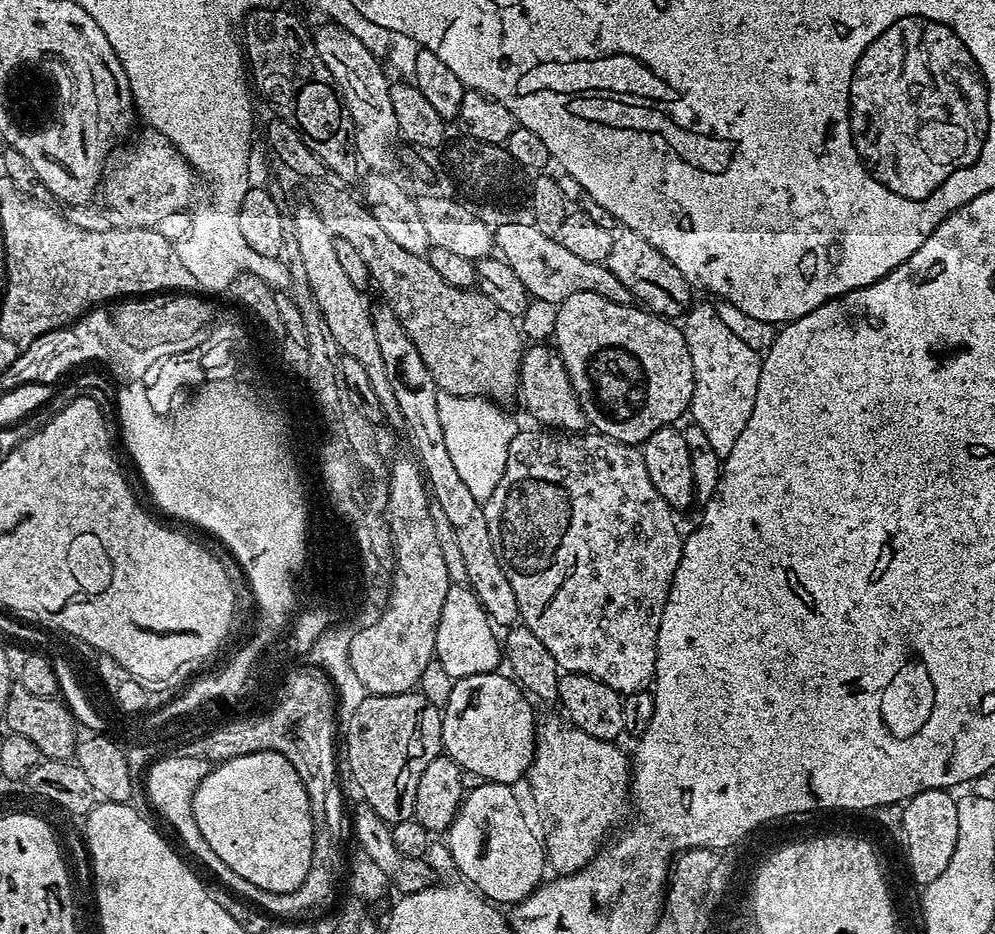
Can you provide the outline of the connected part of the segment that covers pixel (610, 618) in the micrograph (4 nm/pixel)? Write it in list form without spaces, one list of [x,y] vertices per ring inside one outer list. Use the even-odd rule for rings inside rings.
[[[536,430],[540,432],[524,432],[517,431],[512,442],[510,442],[509,457],[506,458],[505,473],[502,474],[502,480],[494,489],[494,494],[483,503],[484,513],[486,514],[486,522],[490,526],[490,534],[494,538],[494,550],[498,554],[498,562],[502,566],[502,570],[506,570],[506,578],[510,578],[510,586],[514,589],[514,598],[518,598],[518,610],[520,611],[520,620],[530,631],[535,634],[542,642],[542,646],[546,646],[546,650],[550,650],[554,662],[560,667],[561,673],[577,672],[578,674],[586,674],[590,678],[598,678],[602,682],[606,682],[606,686],[610,686],[610,690],[619,692],[624,696],[629,696],[635,692],[645,691],[655,681],[656,678],[656,643],[658,642],[658,626],[662,622],[662,614],[666,610],[666,598],[668,591],[672,589],[674,582],[674,574],[678,570],[678,562],[684,556],[684,542],[682,532],[676,529],[676,520],[674,510],[666,502],[666,498],[662,498],[662,494],[658,494],[658,490],[654,490],[654,482],[650,482],[650,474],[646,470],[646,462],[644,461],[644,453],[639,447],[631,444],[623,444],[617,440],[612,440],[609,436],[599,434],[553,434],[548,430]]]

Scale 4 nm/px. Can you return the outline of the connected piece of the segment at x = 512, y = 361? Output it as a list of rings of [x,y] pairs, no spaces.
[[[316,178],[309,183],[312,185],[308,188],[307,203],[312,204],[335,239],[350,242],[354,251],[362,254],[362,262],[366,262],[369,277],[384,295],[381,296],[383,303],[388,304],[394,314],[398,314],[406,334],[410,334],[410,342],[418,346],[418,354],[422,354],[426,370],[434,374],[437,389],[449,392],[450,395],[487,397],[500,406],[508,406],[512,399],[515,401],[520,390],[520,363],[526,347],[517,317],[506,314],[502,306],[490,302],[490,298],[483,296],[479,290],[459,288],[450,286],[450,282],[442,282],[442,274],[430,266],[427,258],[410,254],[410,250],[402,250],[402,246],[396,245],[384,233],[383,227],[374,219],[374,214],[370,214],[359,195],[351,196],[347,187],[331,179],[324,179]]]

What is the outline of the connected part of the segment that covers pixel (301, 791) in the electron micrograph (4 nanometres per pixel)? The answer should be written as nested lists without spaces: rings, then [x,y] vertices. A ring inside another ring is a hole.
[[[251,752],[245,756],[219,761],[208,771],[206,778],[202,778],[192,799],[192,809],[194,810],[194,822],[198,822],[198,830],[202,834],[202,838],[206,838],[206,842],[210,842],[210,850],[214,850],[214,854],[218,854],[218,858],[222,858],[222,862],[226,862],[226,866],[230,866],[230,870],[234,870],[234,874],[242,874],[242,878],[246,878],[246,882],[254,882],[254,886],[271,892],[293,892],[298,890],[298,886],[302,886],[312,861],[312,815],[310,814],[310,802],[306,798],[306,790],[302,786],[302,778],[298,778],[298,770],[294,770],[294,766],[290,766],[290,762],[286,758],[282,758],[282,754]]]

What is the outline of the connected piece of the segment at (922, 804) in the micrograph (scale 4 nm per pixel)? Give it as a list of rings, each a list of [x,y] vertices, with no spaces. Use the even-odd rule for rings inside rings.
[[[931,788],[909,796],[904,807],[904,829],[902,840],[908,847],[908,864],[912,867],[912,876],[920,886],[934,882],[954,855],[954,846],[958,842],[958,806],[957,797],[951,791]]]

